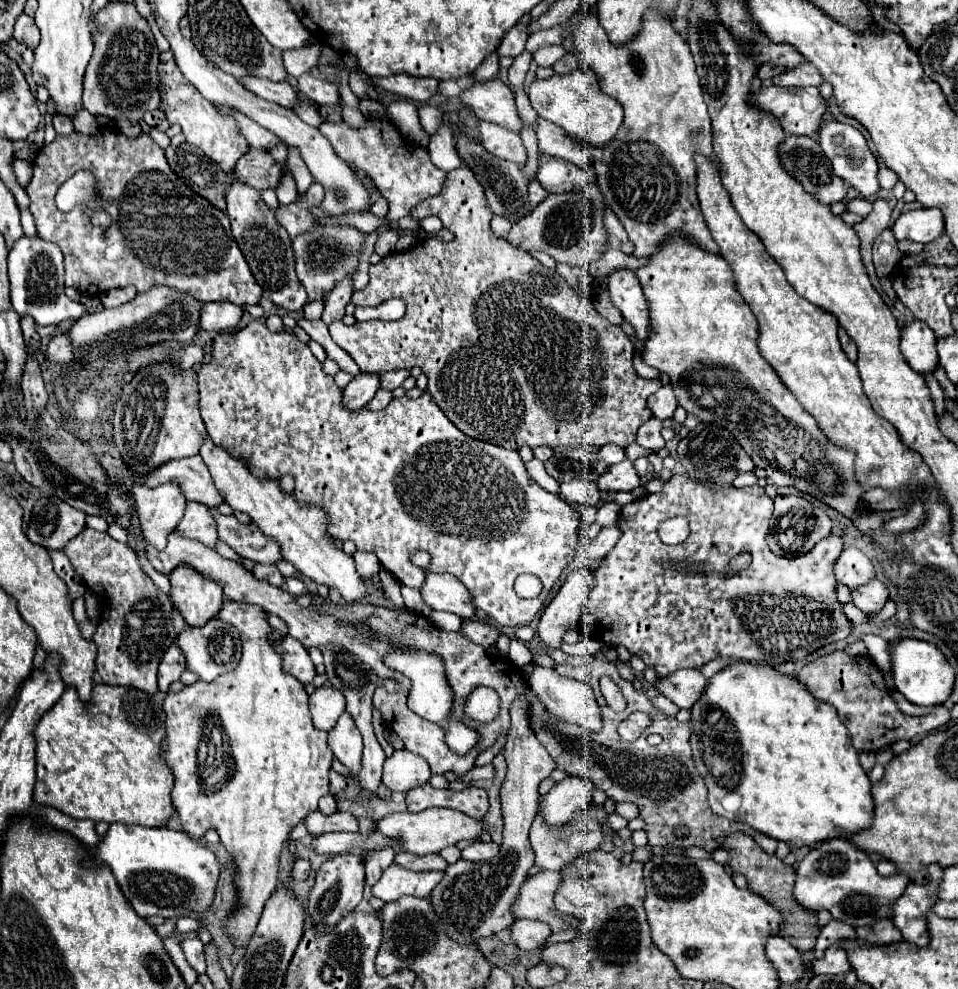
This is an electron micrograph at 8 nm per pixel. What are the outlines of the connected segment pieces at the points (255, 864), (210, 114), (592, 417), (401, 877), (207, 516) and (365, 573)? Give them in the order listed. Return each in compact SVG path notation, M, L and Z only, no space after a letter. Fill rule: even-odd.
M227 602L219 618L239 630L243 642L243 656L231 674L221 674L213 682L197 680L181 692L169 692L163 702L167 714L167 738L163 742L163 758L175 774L173 806L179 812L183 830L201 838L209 828L215 828L223 846L235 860L233 886L237 892L237 906L229 914L225 934L237 948L247 948L265 900L277 886L279 856L289 838L289 832L313 810L321 796L329 794L329 770L333 752L327 746L327 734L313 726L309 716L305 686L283 672L283 660L275 652L269 634L273 632L265 610L255 604Z
M167 50L161 54L161 62L159 62L159 94L161 94L161 110L165 112L167 120L171 124L179 124L183 130L183 136L189 144L201 148L211 160L215 160L225 172L231 172L237 164L237 160L247 154L249 144L247 140L237 132L237 122L233 120L233 116L223 116L209 100L205 100L197 88L193 88L193 84L189 84L189 80L185 80L185 76L181 74L181 70L177 68L175 60L173 60L173 52Z
M461 166L447 172L441 192L423 200L413 208L411 216L441 218L443 226L455 234L455 240L441 242L433 236L405 252L385 256L379 264L369 268L369 286L355 292L351 302L357 306L379 306L393 296L401 298L407 304L407 312L401 320L367 320L353 326L345 326L343 322L329 324L331 338L351 354L361 372L383 374L419 366L429 378L427 388L435 404L463 434L509 450L523 446L605 446L609 442L625 448L635 442L637 428L651 418L647 398L663 386L661 380L649 380L637 374L631 340L621 326L611 324L595 310L589 296L583 296L567 284L557 270L545 268L529 252L521 252L521 248L493 234L493 212L473 170ZM565 332L577 336L577 342L563 338ZM553 344L561 348L561 360L557 356L557 362L553 360Z
M391 864L381 880L373 886L373 896L393 902L399 900L401 896L417 896L417 898L427 898L431 890L441 882L443 872L437 870L427 870L427 872L413 872L405 870L397 864Z
M187 502L185 516L181 518L177 530L187 536L203 542L209 548L215 548L217 544L217 526L211 514L211 508L201 502Z
M357 550L357 552L353 554L353 558L355 558L355 564L357 564L359 574L361 574L365 580L369 580L371 576L379 574L381 566L379 566L379 560L377 560L377 556L375 556L373 552L359 552L359 550Z

